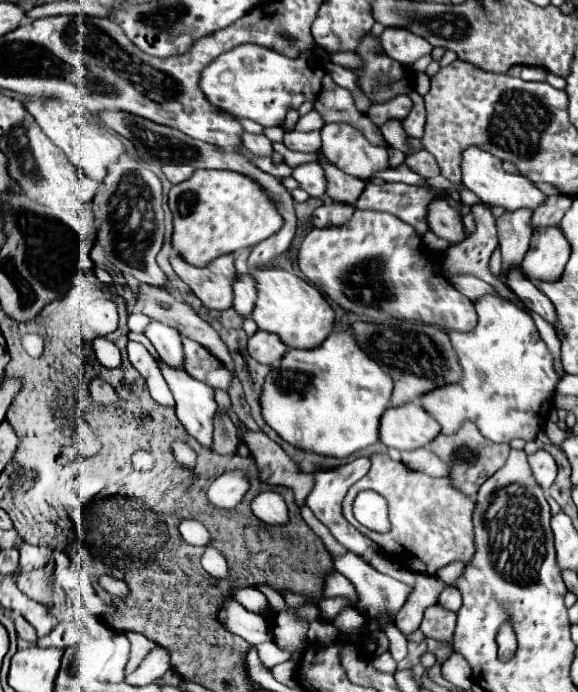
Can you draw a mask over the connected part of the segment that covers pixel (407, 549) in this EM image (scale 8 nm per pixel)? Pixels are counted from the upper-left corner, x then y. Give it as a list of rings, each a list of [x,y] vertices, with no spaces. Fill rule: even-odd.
[[[373,454],[371,456],[371,470],[359,482],[349,488],[342,503],[343,514],[346,520],[361,534],[369,536],[377,542],[395,562],[421,572],[421,574],[435,574],[437,568],[453,560],[461,560],[463,564],[473,556],[473,524],[471,512],[475,508],[475,500],[463,496],[457,488],[449,484],[447,478],[427,476],[423,472],[413,472],[405,468],[403,462],[393,462],[387,454]],[[361,490],[375,490],[387,500],[389,506],[389,522],[391,530],[383,534],[373,532],[355,519],[352,505],[355,496]]]

